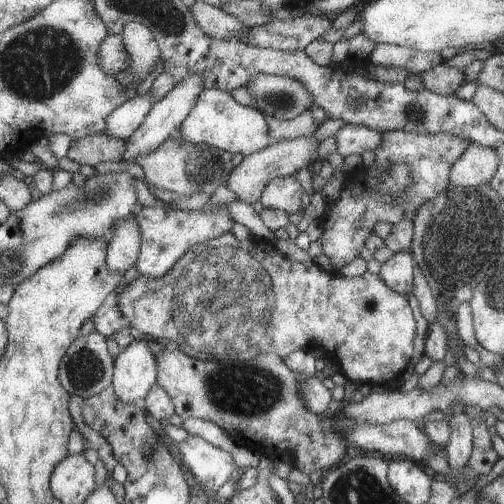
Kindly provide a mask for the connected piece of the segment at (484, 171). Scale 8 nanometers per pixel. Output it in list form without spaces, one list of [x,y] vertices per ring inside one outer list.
[[[470,143],[464,154],[454,162],[450,171],[450,185],[458,188],[470,188],[489,184],[494,178],[500,162],[500,156],[494,148]]]

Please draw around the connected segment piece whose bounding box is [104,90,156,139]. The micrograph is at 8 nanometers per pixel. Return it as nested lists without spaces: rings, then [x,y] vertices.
[[[150,90],[136,96],[126,103],[121,104],[107,120],[107,131],[104,135],[110,138],[128,138],[144,122],[145,116],[148,116],[152,106],[156,102],[152,100]]]

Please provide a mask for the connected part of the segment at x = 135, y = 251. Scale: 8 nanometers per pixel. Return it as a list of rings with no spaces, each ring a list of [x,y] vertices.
[[[135,216],[114,224],[115,237],[107,246],[107,264],[112,272],[124,273],[132,268],[140,256],[142,236]]]

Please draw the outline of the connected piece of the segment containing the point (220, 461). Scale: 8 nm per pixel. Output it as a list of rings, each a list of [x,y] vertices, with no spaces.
[[[189,435],[177,444],[177,448],[189,474],[212,492],[216,492],[232,476],[232,472],[238,469],[235,457],[213,446],[203,437]]]

